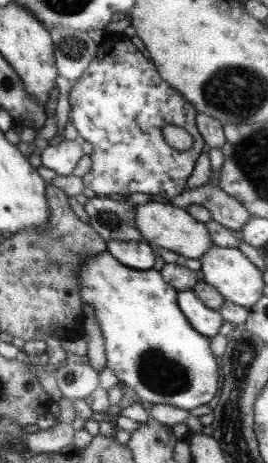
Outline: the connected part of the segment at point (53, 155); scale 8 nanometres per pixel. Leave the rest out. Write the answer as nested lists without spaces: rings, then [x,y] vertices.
[[[63,140],[58,145],[47,146],[39,155],[41,165],[58,176],[71,175],[76,162],[84,155],[80,144],[80,140]]]

